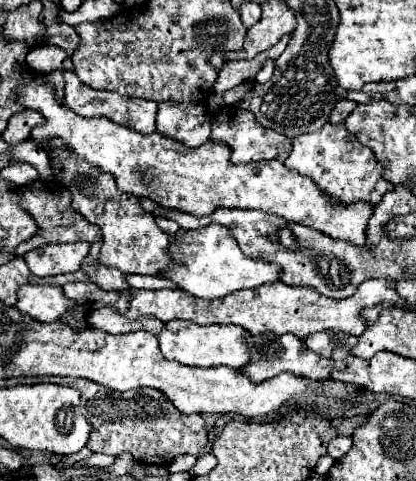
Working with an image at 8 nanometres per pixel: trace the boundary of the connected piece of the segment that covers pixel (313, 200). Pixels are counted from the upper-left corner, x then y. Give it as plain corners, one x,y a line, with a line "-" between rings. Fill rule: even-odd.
27,73
21,83
21,93
17,93
17,101
21,101
25,109
39,111
45,117
45,123
31,129
31,141
35,145
49,153
51,141
61,139
69,153
75,153
101,173
111,173
117,187
129,195
145,195
167,209
181,209
197,217
209,215
217,207
259,209
287,221
313,227
331,239
341,239
359,247
367,243
367,221
373,215
373,205
363,201
351,205
329,203
329,197
321,193
309,177
287,169
277,159
233,165
229,161
231,149
229,145
221,145
221,141
209,139
201,147
193,149
157,131
143,135
105,117
85,119
63,107
55,97
55,89
49,85
45,75
39,73

